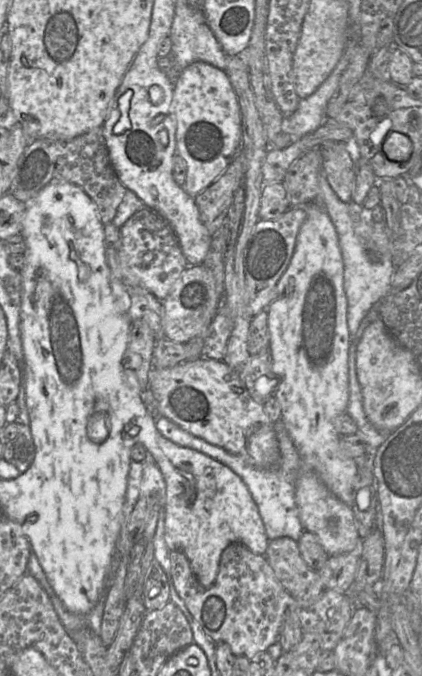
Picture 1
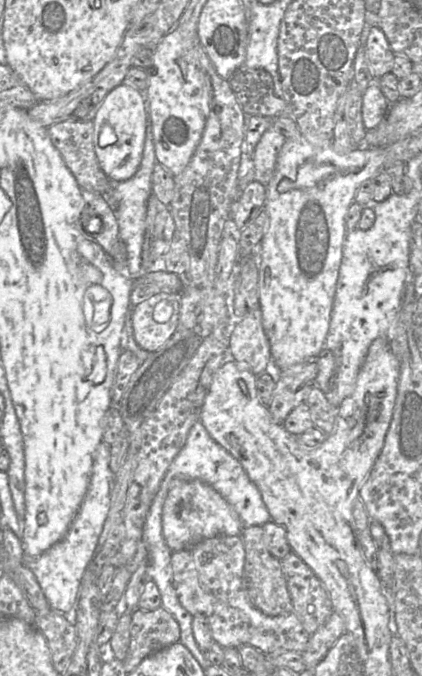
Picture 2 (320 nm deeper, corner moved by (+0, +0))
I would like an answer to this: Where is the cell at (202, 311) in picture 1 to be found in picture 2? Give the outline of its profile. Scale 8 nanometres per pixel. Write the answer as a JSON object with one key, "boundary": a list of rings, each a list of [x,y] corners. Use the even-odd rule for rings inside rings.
{"boundary":[[[160,292],[132,310],[133,336],[140,348],[159,350],[179,327],[180,295]]]}

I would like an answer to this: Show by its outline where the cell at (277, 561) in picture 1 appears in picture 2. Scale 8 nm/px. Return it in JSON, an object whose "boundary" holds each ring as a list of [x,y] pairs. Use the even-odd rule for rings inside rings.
{"boundary":[[[262,526],[244,527],[240,535],[245,548],[243,581],[252,605],[268,616],[278,616],[293,611],[281,562],[272,556],[263,543]]]}

